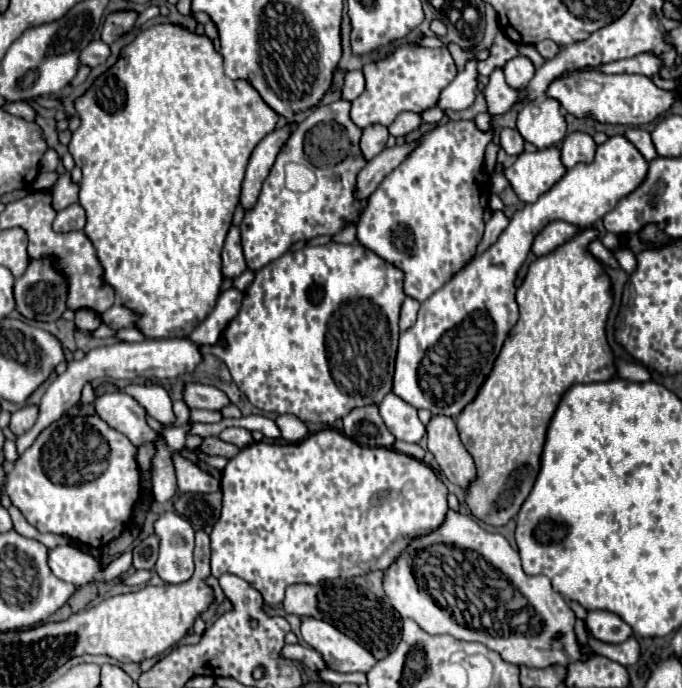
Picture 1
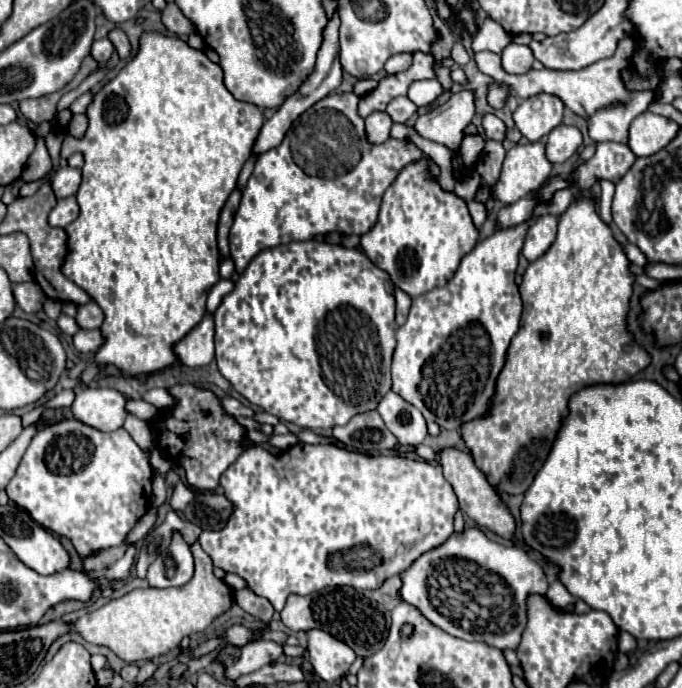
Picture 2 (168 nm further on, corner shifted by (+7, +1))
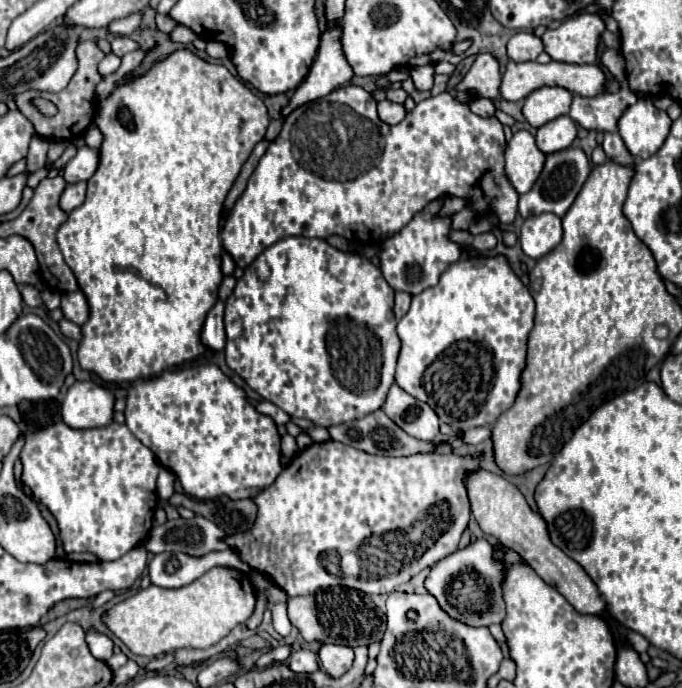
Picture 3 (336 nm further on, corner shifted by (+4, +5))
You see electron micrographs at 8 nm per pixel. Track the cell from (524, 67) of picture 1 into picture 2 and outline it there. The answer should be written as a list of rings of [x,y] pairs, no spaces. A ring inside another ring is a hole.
[[[509,43],[503,53],[501,53],[501,65],[507,73],[511,75],[523,75],[531,69],[533,65],[533,53],[527,45],[515,45],[515,43]]]

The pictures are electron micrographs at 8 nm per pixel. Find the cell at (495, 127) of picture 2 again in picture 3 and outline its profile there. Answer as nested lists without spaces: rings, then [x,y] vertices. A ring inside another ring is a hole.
[[[470,97],[468,107],[472,109],[472,113],[476,113],[480,117],[492,117],[494,111],[496,111],[494,103],[490,99],[486,99],[486,97]]]

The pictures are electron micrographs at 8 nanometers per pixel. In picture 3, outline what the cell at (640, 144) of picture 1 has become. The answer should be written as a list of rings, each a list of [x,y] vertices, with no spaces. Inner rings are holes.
[[[620,89],[618,93],[602,93],[596,97],[580,97],[574,95],[570,117],[584,129],[594,131],[616,131],[618,119],[628,105],[636,103],[636,95],[628,89]]]

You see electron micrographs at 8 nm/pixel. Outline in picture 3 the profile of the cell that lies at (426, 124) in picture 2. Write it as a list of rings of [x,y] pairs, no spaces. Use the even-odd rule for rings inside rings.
[[[480,53],[476,57],[474,65],[470,67],[470,71],[466,73],[466,77],[462,79],[462,83],[458,83],[456,97],[464,103],[468,103],[470,95],[488,97],[493,100],[499,95],[499,87],[500,65],[498,65],[498,59],[492,53]],[[464,91],[476,91],[476,93],[464,93]]]

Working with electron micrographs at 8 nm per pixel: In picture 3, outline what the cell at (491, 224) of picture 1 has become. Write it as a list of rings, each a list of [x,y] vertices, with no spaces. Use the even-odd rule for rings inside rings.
[[[568,147],[568,149],[546,155],[544,169],[542,169],[540,177],[536,179],[534,187],[528,193],[520,195],[520,209],[518,209],[520,215],[524,219],[528,219],[530,215],[550,211],[550,213],[556,213],[558,217],[564,217],[564,213],[574,203],[578,191],[582,189],[588,173],[590,173],[590,161],[580,147]]]

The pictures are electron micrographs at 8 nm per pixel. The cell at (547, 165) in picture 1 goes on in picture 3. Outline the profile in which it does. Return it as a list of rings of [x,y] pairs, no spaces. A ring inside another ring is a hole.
[[[524,129],[516,131],[512,135],[512,139],[508,141],[508,147],[506,147],[506,175],[512,181],[514,189],[518,193],[526,193],[534,185],[534,181],[538,179],[542,167],[544,167],[544,153],[540,153],[540,149],[536,147],[534,137]]]

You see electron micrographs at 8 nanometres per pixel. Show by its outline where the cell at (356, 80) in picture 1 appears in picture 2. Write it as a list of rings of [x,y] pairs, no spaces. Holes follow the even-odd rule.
[[[357,79],[355,85],[353,85],[353,93],[355,95],[365,95],[375,87],[377,87],[377,81],[373,81],[373,79]]]

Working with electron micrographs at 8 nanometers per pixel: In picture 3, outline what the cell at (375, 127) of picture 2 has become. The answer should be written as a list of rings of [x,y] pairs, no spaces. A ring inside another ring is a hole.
[[[384,99],[384,101],[378,103],[378,113],[380,113],[380,119],[382,119],[384,123],[388,123],[388,125],[396,125],[396,123],[400,123],[400,121],[406,117],[404,105],[392,103],[392,101],[388,101],[388,99]]]

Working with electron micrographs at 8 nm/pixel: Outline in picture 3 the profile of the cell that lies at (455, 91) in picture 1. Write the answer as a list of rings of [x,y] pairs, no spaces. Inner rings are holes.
[[[424,65],[424,67],[416,67],[416,69],[410,69],[410,77],[414,79],[414,85],[416,85],[420,91],[432,89],[434,67],[432,67],[432,65]]]

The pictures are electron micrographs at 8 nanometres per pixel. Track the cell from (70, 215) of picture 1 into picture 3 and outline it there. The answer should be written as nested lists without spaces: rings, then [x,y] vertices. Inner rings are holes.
[[[80,181],[80,183],[72,183],[64,189],[62,197],[60,197],[60,207],[70,213],[72,209],[80,207],[84,203],[84,195],[86,195],[86,181]]]

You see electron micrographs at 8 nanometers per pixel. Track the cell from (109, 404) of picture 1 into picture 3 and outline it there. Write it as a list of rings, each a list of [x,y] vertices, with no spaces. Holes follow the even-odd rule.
[[[76,381],[66,393],[60,413],[72,429],[104,427],[114,415],[114,395],[94,381]]]

